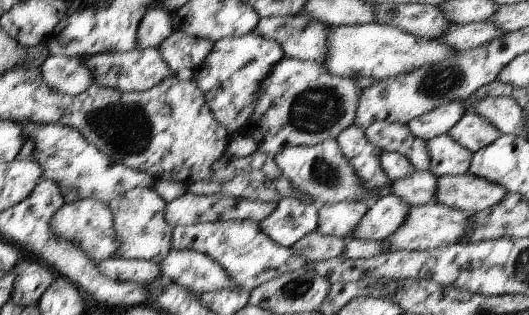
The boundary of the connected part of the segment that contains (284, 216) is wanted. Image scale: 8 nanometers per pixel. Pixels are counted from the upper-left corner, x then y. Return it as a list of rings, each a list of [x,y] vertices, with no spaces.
[[[283,197],[271,215],[259,222],[261,231],[277,245],[290,248],[298,239],[315,230],[318,208],[318,204]]]

